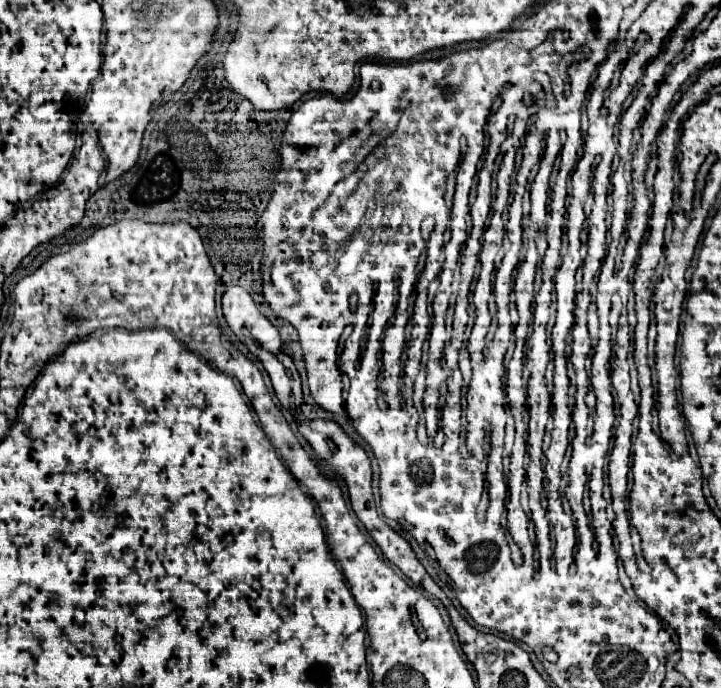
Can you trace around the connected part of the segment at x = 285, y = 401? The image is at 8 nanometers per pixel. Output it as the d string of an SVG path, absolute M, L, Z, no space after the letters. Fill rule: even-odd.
M229 287L223 295L223 315L231 327L231 331L239 337L241 343L247 345L247 349L263 363L265 371L271 377L271 385L274 392L282 405L301 405L303 401L301 377L299 371L293 363L293 359L283 353L281 349L281 337L279 331L271 325L271 321L267 317L263 317L255 305L255 301L251 299L251 295L243 289L243 287Z

